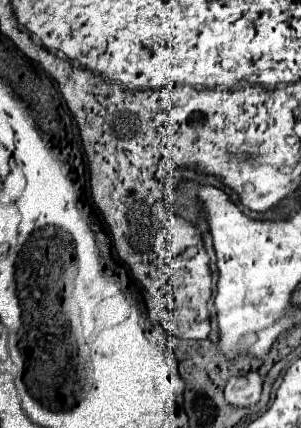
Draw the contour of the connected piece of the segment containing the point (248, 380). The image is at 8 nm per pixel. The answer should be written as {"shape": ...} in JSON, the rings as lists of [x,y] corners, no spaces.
{"shape":[[[258,372],[232,376],[224,388],[226,400],[240,408],[254,406],[260,400],[260,392],[262,392],[262,376]]]}

